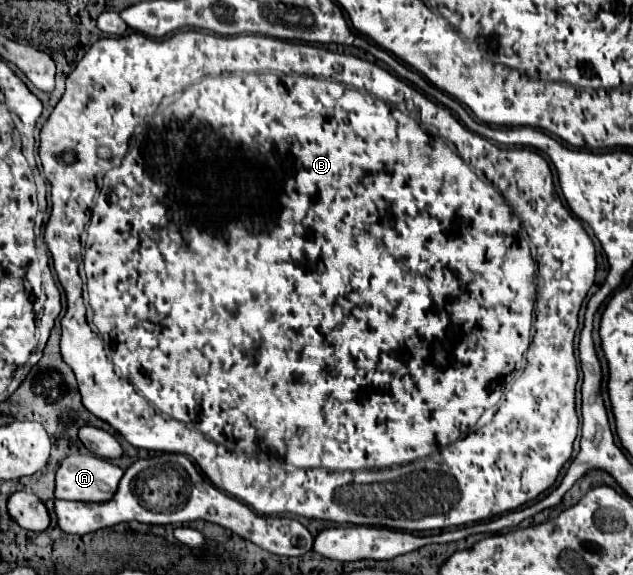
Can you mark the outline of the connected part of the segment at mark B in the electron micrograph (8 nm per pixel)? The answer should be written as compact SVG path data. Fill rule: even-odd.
M133 31L133 33L129 33L129 35L127 35L127 37L105 37L105 39L99 39L99 41L97 41L97 43L95 43L95 45L93 45L93 47L91 47L91 49L89 49L89 51L87 51L87 53L85 53L85 57L83 57L83 59L81 59L81 61L79 61L79 63L77 63L77 67L75 67L75 69L73 69L73 73L71 73L71 75L69 75L69 77L67 77L67 89L65 89L65 93L63 93L63 97L61 97L61 101L59 101L59 103L57 103L57 107L55 107L55 109L53 109L53 113L51 113L51 115L49 115L49 119L47 119L47 121L45 121L45 125L43 125L43 129L41 129L41 141L39 141L39 157L41 157L41 165L43 165L43 173L45 173L45 177L47 177L47 181L49 181L49 183L51 183L51 215L49 215L49 221L47 221L47 225L45 225L45 245L47 245L47 249L49 249L49 253L51 253L51 259L53 259L53 267L55 267L55 273L57 273L57 279L59 279L59 283L61 283L61 285L63 285L63 289L65 289L65 295L67 295L67 313L65 313L65 317L63 317L63 319L61 319L61 327L63 327L63 335L61 335L61 353L63 353L63 361L65 361L65 363L67 363L67 365L69 365L69 367L71 367L71 369L73 369L73 373L75 373L75 377L77 377L77 383L79 383L79 393L81 393L81 399L83 399L83 405L85 405L85 409L87 409L87 411L91 411L91 413L93 413L93 415L95 415L95 417L99 417L99 419L103 419L103 421L105 421L105 423L109 423L109 425L111 425L111 427L113 427L113 429L115 429L115 431L117 431L117 433L121 433L121 437L123 437L123 439L125 439L125 441L129 441L129 443L131 443L131 445L133 445L133 447L141 447L141 449L147 449L147 451L161 451L161 453L183 453L183 455L187 455L187 457L191 457L191 459L195 459L195 461L197 461L197 465L199 465L199 467L201 467L201 469L203 469L203 473L205 473L205 475L207 475L207 477L209 477L209 479L211 479L211 483L213 483L213 485L215 485L215 487L219 487L219 489L221 489L221 491L225 491L225 493L229 493L229 495L233 495L233 497L235 497L235 499L239 499L239 501L241 501L241 503L243 503L243 505L247 505L247 507L251 507L251 509L253 509L253 511L257 511L257 513L261 513L261 515L275 515L275 513L277 513L277 515L299 515L299 517L307 517L307 519L325 519L325 521L335 521L335 523L353 523L353 525L373 525L373 527L389 527L389 529L399 529L399 531L433 531L433 529L447 529L447 527L461 527L461 525L469 525L469 523L477 523L477 521L483 521L483 519L493 519L493 517L497 517L497 515L501 515L501 513L505 513L505 511L513 511L513 509L517 509L517 507L521 507L521 505L523 505L523 503L527 503L527 501L533 501L533 499L535 499L535 497L539 497L539 495L541 495L541 493L543 493L543 491L547 491L547 489L549 489L549 487L551 487L551 485L553 485L553 483L555 483L555 479L557 479L557 475L559 475L559 471L561 471L561 467L563 467L563 465L565 465L565 463L567 463L567 459L569 459L569 457L571 457L571 451L573 451L573 441L575 441L575 438L576 438L576 436L577 436L577 433L578 433L578 429L579 429L579 419L578 419L578 416L577 416L577 411L575 411L575 385L577 385L577 379L579 379L579 365L577 365L577 359L575 359L575 351L573 351L573 339L575 339L575 331L577 331L577 327L579 327L579 309L581 309L581 303L583 303L583 299L585 299L585 295L587 295L587 293L589 293L589 289L591 289L591 285L593 285L593 283L595 283L595 267L597 267L597 263L595 263L595 245L593 245L593 241L591 241L591 237L589 237L589 235L587 235L587 231L585 231L585 229L583 229L583 225L581 225L581 223L579 223L579 221L577 221L577 219L575 219L575 217L573 217L573 215L571 215L571 213L569 213L569 211L567 211L567 209L565 209L565 207L563 207L563 203L561 203L561 199L559 199L559 195L557 195L557 193L555 193L555 187L553 187L553 175L551 175L551 169L549 169L549 165L547 165L547 161L545 161L545 159L543 159L543 157L541 157L541 155L539 155L539 153L535 153L535 151L531 151L531 149L509 149L509 147L505 147L505 149L501 149L501 147L499 147L499 145L495 145L495 143L491 143L491 141L489 141L489 139L483 139L483 137L481 137L481 135L477 135L477 133L473 133L473 131L469 131L469 129L465 129L465 127L463 127L463 124L462 124L462 123L461 123L461 122L460 122L460 121L459 121L459 120L458 120L458 119L457 119L457 118L456 118L456 117L453 117L453 115L451 115L451 110L450 110L450 109L447 109L447 108L446 108L446 107L445 107L445 106L443 106L443 105L435 105L435 103L433 103L433 101L429 101L429 99L427 99L427 97L425 97L425 95L421 95L421 93L419 93L419 91L417 91L417 89L415 89L415 87L413 87L413 85L409 85L409 83L405 83L405 81L403 81L403 79L399 79L399 77L395 77L395 75L391 75L391 73L389 73L389 71L385 71L385 69L381 69L381 67L379 67L379 65L375 65L375 63L369 63L369 61L366 61L366 60L363 60L363 59L360 59L360 58L357 58L357 57L355 57L355 56L353 56L353 55L347 55L347 54L343 54L343 53L338 53L338 52L332 52L332 51L328 51L328 50L327 50L327 49L326 49L326 48L324 48L324 47L319 47L319 46L315 46L315 45L313 45L313 44L307 44L307 43L287 43L287 41L281 41L281 39L273 39L273 37L263 37L263 35L239 35L239 37L219 37L219 35L211 35L211 33L197 33L197 31L187 31L187 33L177 33L177 35L175 35L175 37L171 37L171 39L165 39L165 41L155 41L155 39L149 39L149 37L145 37L145 35L141 35L141 33L135 33L135 31ZM99 147L107 147L107 149L111 149L111 153L113 153L113 157L111 157L111 159L109 159L109 161L105 161L105 159L99 159L99 155L97 155L97 149L99 149ZM103 171L105 171L105 177L103 177L103 189L101 189L101 193L99 193L99 195L97 195L97 199L95 199L95 189L97 189L97 177L99 177L99 173L103 173ZM91 213L93 213L93 217L97 217L97 223L101 223L101 221L103 221L103 223L105 223L105 221L107 221L107 217L109 217L109 221L107 221L107 223L109 223L109 247L107 247L107 249L103 249L103 247L99 247L99 245L95 245L95 239L91 239L91 235L89 235L89 237L87 237L87 243L85 243L85 249L83 249L83 247L81 247L81 233L83 233L83 231L85 231L85 225L87 225L87 223L89 223L89 217L91 217ZM81 249L83 249L83 269L85 269L85 277L87 277L87 289L89 289L89 305L91 305L91 307L93 307L93 309L97 309L97 311L95 311L95 313L97 313L97 315L95 315L95 319L93 319L93 321L95 321L95 325L97 325L97 331L99 331L99 333L95 333L95 331L91 331L91 327L89 327L89 323L87 323L87 317L85 317L85 303L83 303L83 297L81 297L81 275L79 275L79 255L81 255ZM523 353L525 353L525 363L527 363L527 369L521 369L521 377L517 377L517 381L513 381L513 385L509 385L509 389L505 389L505 383L507 383L507 377L509 377L509 373L513 373L513 371L515 371L515 365L517 365L517 363L519 363L519 361L521 361L521 357L523 357ZM495 405L497 405L497 409L493 409L493 411L491 411L491 413L493 413L493 417L491 417L491 419L489 419L489 421L481 421L481 427L479 427L479 429L475 429L475 425L477 425L477 423L479 423L479 419L481 419L481 415L483 415L483 413L485 413L485 411L487 411L487 409L491 409L491 407L495 407Z

